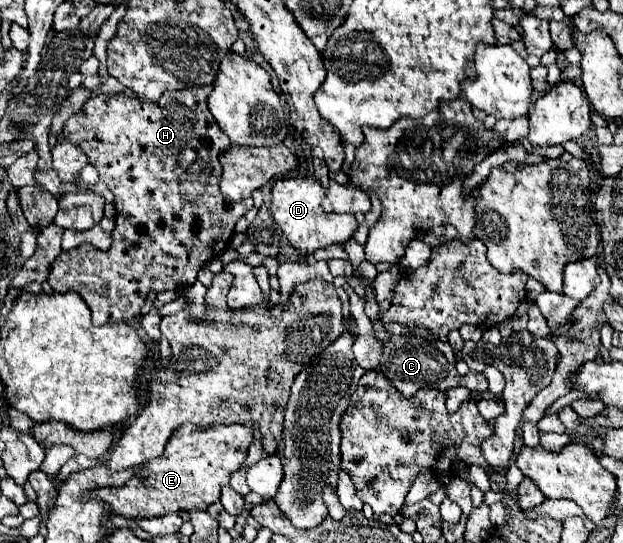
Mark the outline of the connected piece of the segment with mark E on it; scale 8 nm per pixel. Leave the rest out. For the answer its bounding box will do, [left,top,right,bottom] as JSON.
[92,424,252,518]

